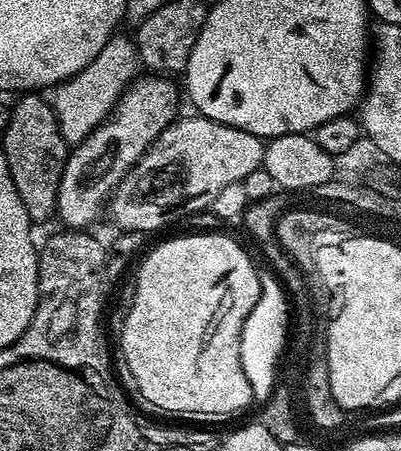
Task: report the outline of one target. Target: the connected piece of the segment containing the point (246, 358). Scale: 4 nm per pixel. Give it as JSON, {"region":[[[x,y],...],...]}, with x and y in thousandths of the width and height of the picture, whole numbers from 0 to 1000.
{"region":[[[676,596],[648,599],[643,667],[611,707],[601,743],[601,809],[638,891],[668,889],[691,851],[691,805],[711,783],[723,725],[726,681],[706,627]]]}

